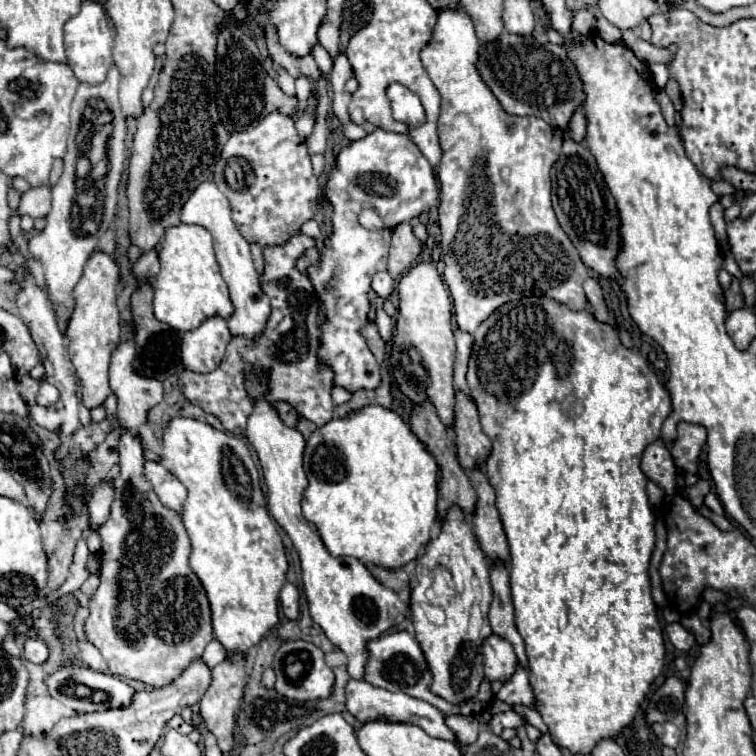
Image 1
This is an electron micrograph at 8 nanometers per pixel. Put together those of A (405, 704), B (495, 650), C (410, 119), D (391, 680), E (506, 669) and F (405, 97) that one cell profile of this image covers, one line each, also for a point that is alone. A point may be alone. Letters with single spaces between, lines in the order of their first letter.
A
B E
C F
D

